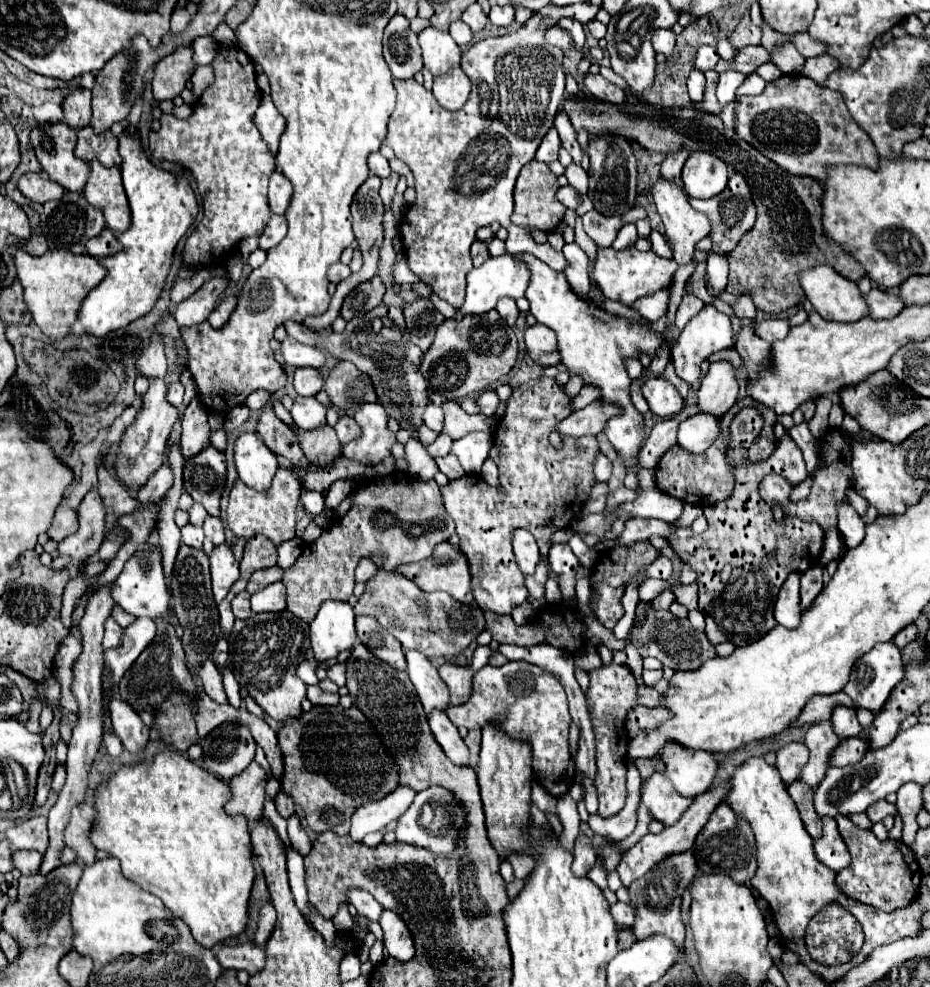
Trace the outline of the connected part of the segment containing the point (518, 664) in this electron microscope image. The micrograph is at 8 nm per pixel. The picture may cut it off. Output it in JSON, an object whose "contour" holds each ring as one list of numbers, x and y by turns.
{"contour":[[508,661,502,667,492,667,492,665,482,667,474,677,474,693,472,693,470,701,464,703,464,705,458,705,458,707,450,707,448,717,458,727,466,727,466,729,480,729,480,727,484,727,484,723,494,723,508,737,530,743,532,757,534,757,536,781,552,797,560,799,574,785,576,767,574,767,574,761,572,761,572,755,570,755,570,749,568,749,568,727,570,727,572,719,570,719,570,713,568,713,566,693,564,693,562,683,556,677,542,671,540,667,530,665,526,661]]}

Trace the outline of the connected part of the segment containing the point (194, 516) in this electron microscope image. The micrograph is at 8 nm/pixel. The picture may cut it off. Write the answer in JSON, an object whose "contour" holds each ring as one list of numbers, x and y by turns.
{"contour":[[195,503,192,508,188,511,189,513,189,523,193,525,202,526,208,513,205,508,199,504]]}

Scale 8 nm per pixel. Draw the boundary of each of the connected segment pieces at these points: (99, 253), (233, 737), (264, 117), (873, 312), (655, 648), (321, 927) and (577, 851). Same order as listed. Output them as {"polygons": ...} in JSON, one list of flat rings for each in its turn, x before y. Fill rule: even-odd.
{"polygons":[[[104,229,100,235,96,235,94,239,88,241,86,245,88,253,96,259,102,259,102,257,110,257,114,253,118,253,122,249,122,245,118,243,116,235,110,231,110,229]],[[222,723,206,737,202,747,206,769,222,781,242,773,256,753,256,741,244,723]],[[262,95,260,97,260,105,258,105,258,109,256,109,252,119,254,119,254,125,258,127,262,139,266,141,270,155,276,157,276,153,278,153,278,141,280,141,280,135,284,133,286,119,276,109,276,105,270,99,270,95]],[[872,289,864,299,866,299,868,307,870,307,870,317,872,319,894,317,906,307,906,303,902,303,902,299,898,299,898,295,882,293,880,289]],[[648,609,648,619,644,621,642,629,632,627,634,635,632,641,640,643,640,655,642,657,656,657,662,661,664,667,670,667,674,671,692,671,698,669,704,661,716,657,714,645,708,641,704,631,698,631,690,625,688,619,678,619,670,611,654,611]],[[312,909,312,927,326,939,326,945,328,947,334,947,334,941,336,941,336,929,334,929,334,923,332,921,326,921,322,915,318,915,318,911]],[[580,833,578,835,578,843,574,845,574,863,572,863,572,871,578,877,586,877,588,871,594,867,596,863,596,851,590,845,590,839]]]}

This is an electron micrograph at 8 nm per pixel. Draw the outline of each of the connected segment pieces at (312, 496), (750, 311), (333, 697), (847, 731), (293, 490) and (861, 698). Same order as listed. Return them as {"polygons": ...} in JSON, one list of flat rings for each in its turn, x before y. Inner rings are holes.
{"polygons":[[[305,491,301,494,300,500,308,514,317,516,323,510,325,497,320,492]],[[742,295,740,301,732,309,734,309,736,317,746,317,746,319,752,319,752,321,756,319,756,307,754,307,750,295]],[[318,685,308,687,308,699,312,701,312,705,336,705,338,697,338,693,326,693]],[[834,707,832,711,832,717,830,717,830,723,834,727,834,733,840,737,840,739,848,739,848,737,856,737,856,735,862,735,862,727,856,719,856,711,852,707]],[[280,467,274,475,274,481,268,491,258,493,250,487,246,487,242,481,234,483,234,489,230,493,230,505,228,505,228,527,234,535,250,539,256,533,262,533,270,537,276,545,294,539,294,527,296,527,296,503,302,493,300,475,294,469]],[[888,641,888,643,878,643,874,645,872,651,868,651,866,655,862,655,850,673,850,681,844,687,844,693,850,695,850,699,854,699,856,709,868,709,874,715,884,707,886,699,890,697,890,691,904,679,904,663,900,657,900,649]]]}

